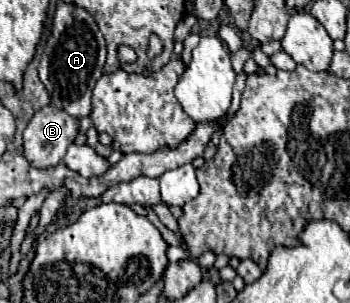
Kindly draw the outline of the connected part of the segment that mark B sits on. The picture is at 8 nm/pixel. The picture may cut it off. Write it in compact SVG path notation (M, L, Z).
M54 105L36 111L24 131L24 153L28 161L38 169L58 165L66 149L74 143L78 127L78 117L68 115L64 109L54 109Z

